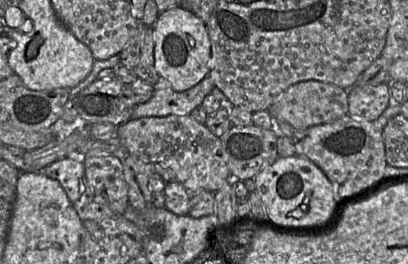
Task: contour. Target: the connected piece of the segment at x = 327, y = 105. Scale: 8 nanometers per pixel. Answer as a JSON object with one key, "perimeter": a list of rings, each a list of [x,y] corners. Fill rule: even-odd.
{"perimeter":[[[303,81],[282,92],[268,110],[274,120],[287,122],[295,130],[303,130],[348,115],[348,91],[321,81]]]}

